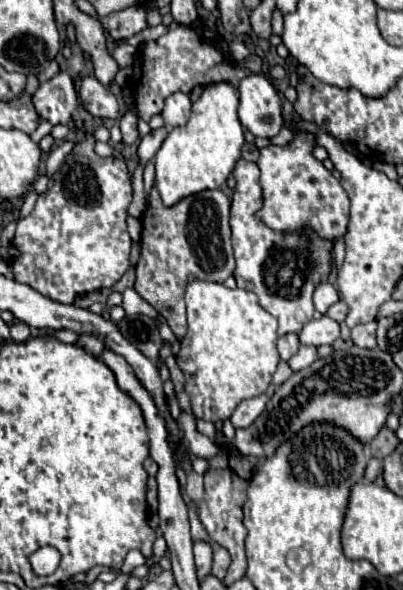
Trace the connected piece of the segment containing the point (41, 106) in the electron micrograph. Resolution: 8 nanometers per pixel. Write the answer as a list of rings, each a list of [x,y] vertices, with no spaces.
[[[61,71],[53,79],[41,83],[33,93],[33,107],[41,119],[47,119],[53,125],[69,123],[77,109],[77,91],[69,73]]]

